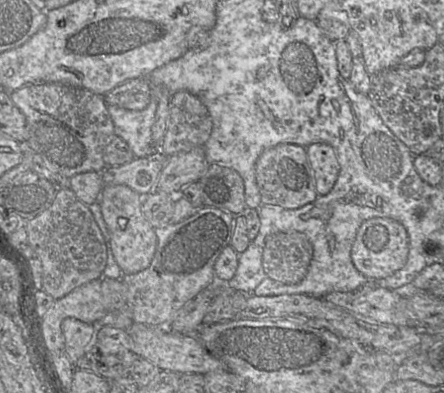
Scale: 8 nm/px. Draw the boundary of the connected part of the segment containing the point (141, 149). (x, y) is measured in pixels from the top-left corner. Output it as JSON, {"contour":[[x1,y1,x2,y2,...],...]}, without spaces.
{"contour":[[153,96,147,107,142,110,127,110,116,105,108,106,115,135,129,145,136,158,160,151,152,137,156,109,157,100]]}

